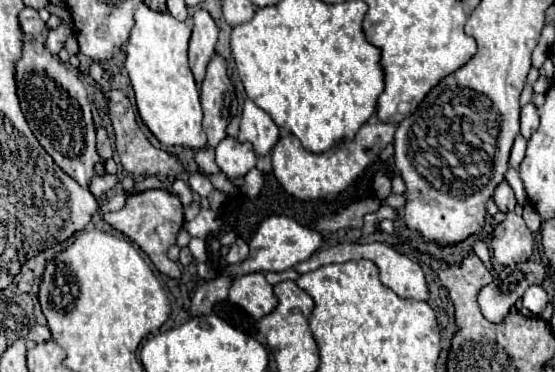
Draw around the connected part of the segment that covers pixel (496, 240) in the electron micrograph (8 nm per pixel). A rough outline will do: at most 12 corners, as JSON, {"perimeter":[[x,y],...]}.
{"perimeter":[[507,212],[493,230],[491,248],[503,266],[533,254],[533,232]]}

